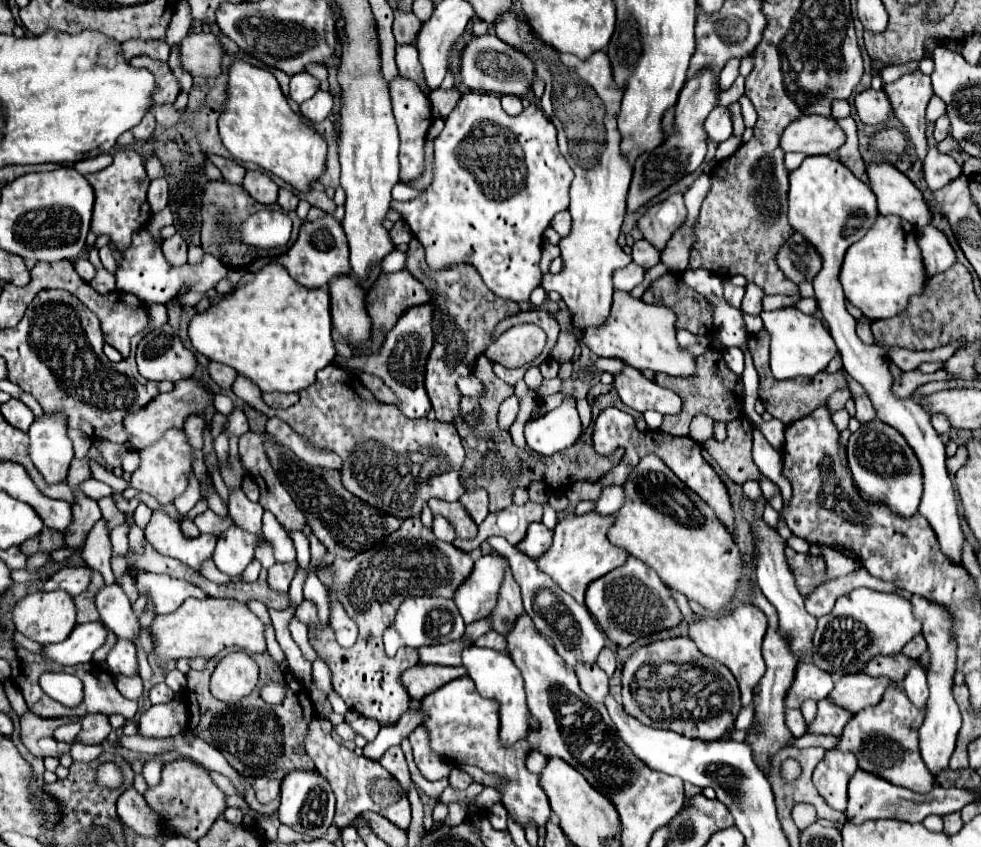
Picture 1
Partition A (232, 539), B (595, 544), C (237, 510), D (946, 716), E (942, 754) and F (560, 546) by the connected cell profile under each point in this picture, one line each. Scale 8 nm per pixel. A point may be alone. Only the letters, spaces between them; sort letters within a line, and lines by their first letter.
A
B F
C
D E

